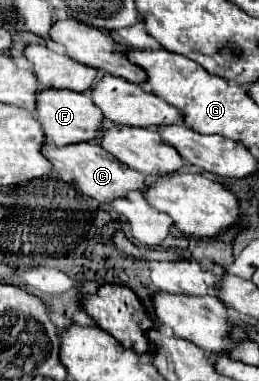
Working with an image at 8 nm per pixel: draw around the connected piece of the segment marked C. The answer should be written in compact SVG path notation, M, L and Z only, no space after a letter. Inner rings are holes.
M88 144L88 146L44 146L44 156L52 162L52 166L58 170L58 172L68 172L76 184L80 186L80 190L98 200L98 202L114 202L118 198L126 198L128 192L136 190L144 190L148 186L146 182L146 176L124 166L122 162L118 162L110 152L106 152L102 146L96 146L96 144Z

